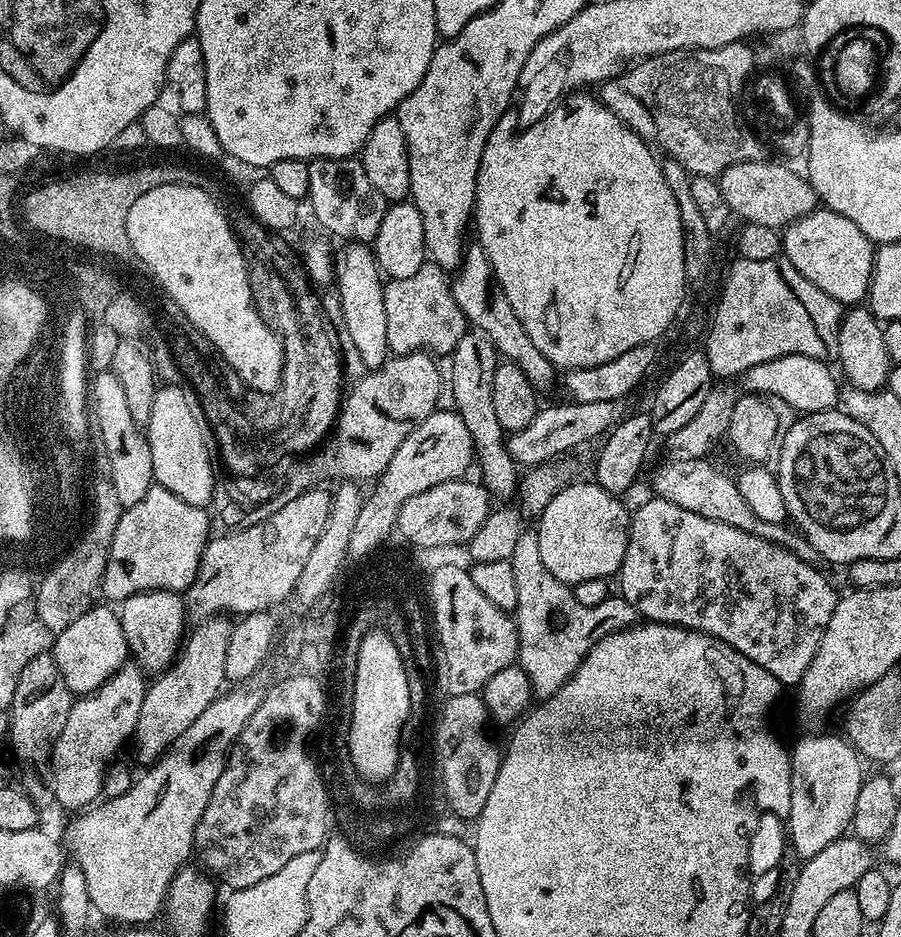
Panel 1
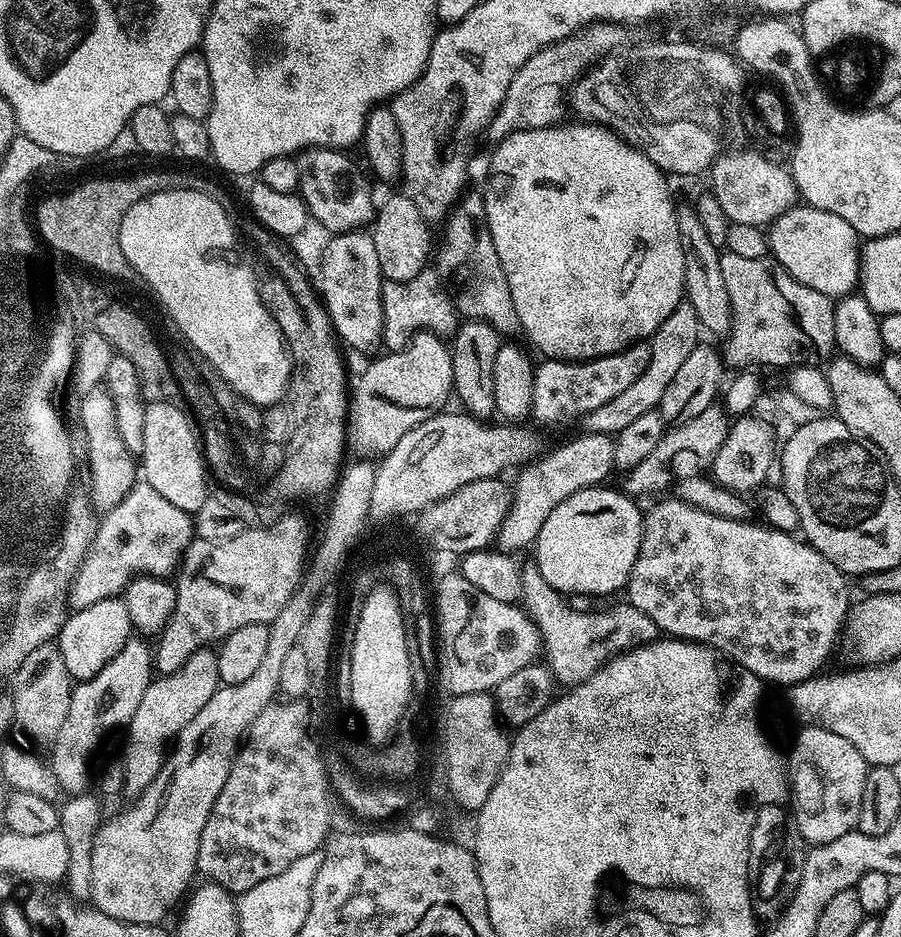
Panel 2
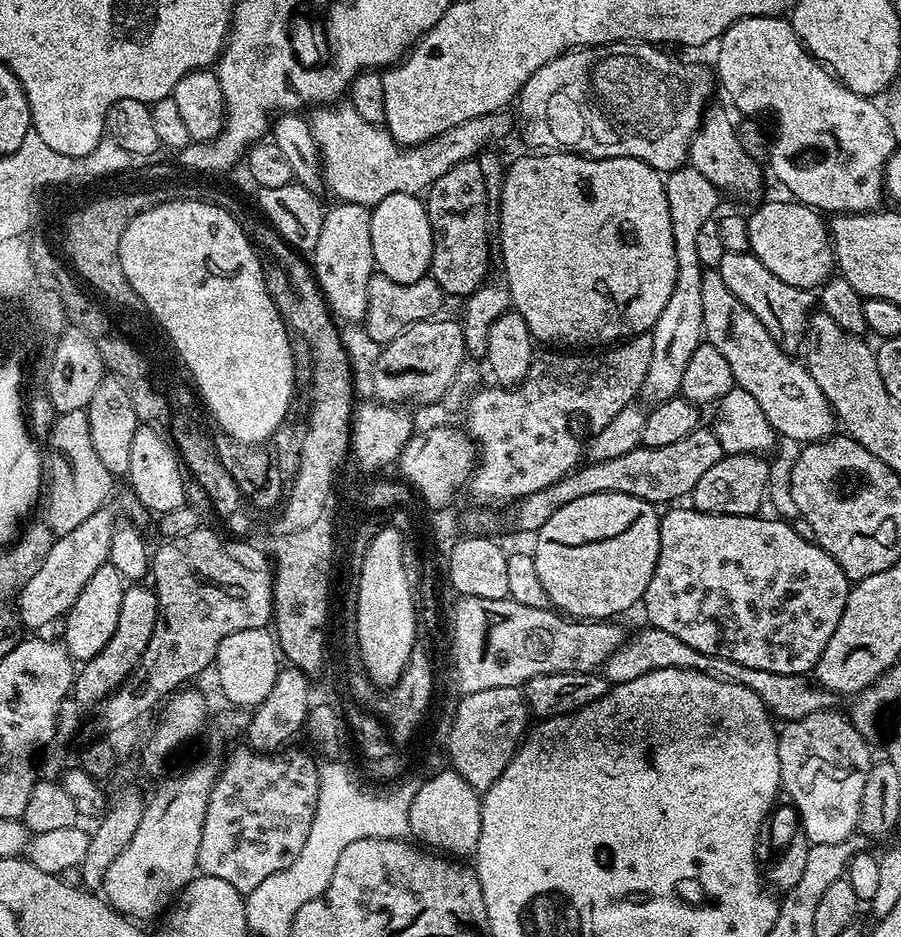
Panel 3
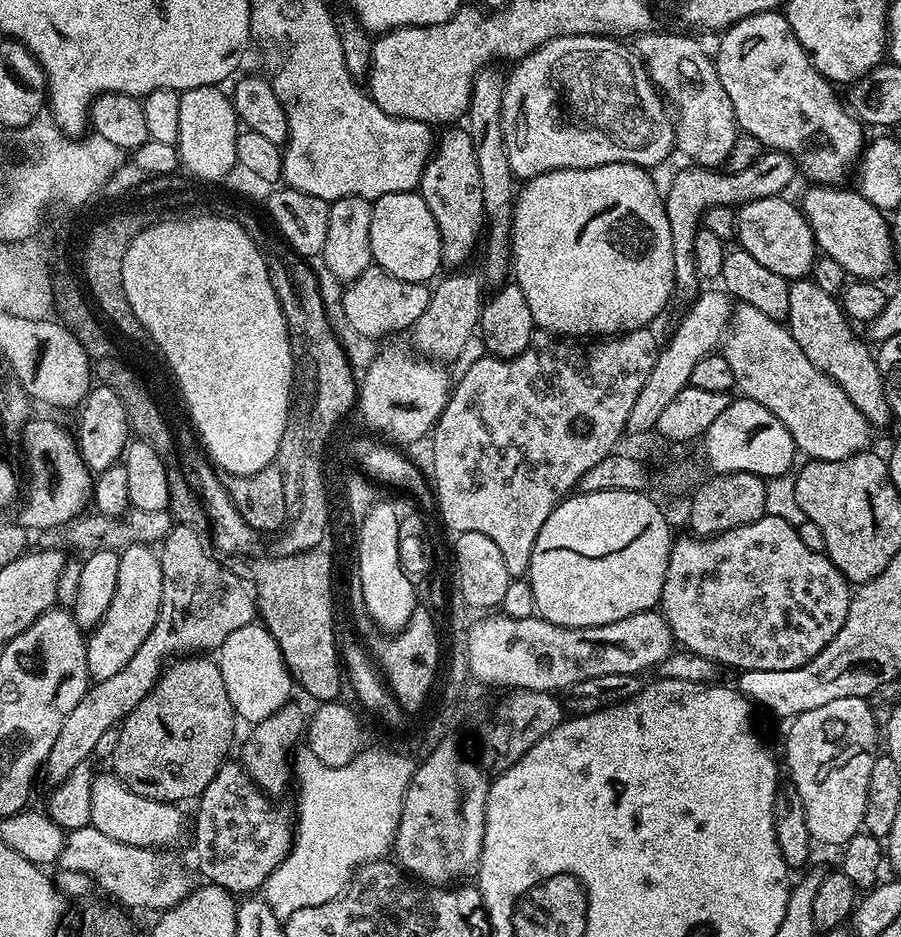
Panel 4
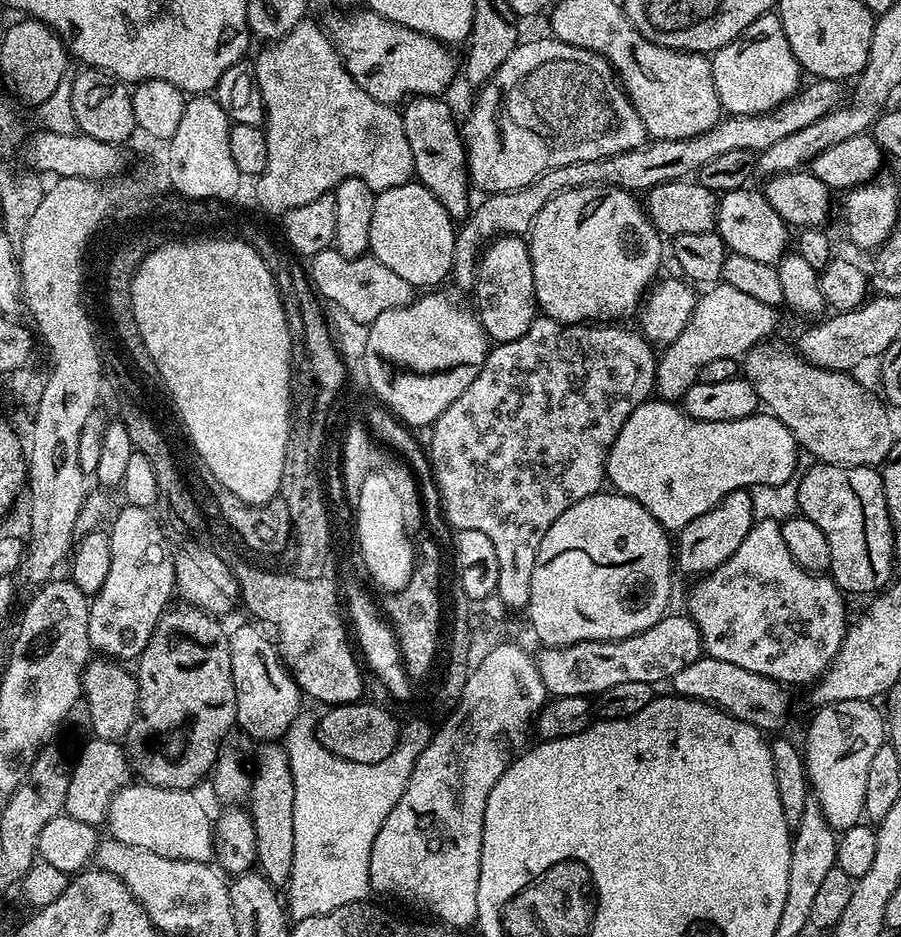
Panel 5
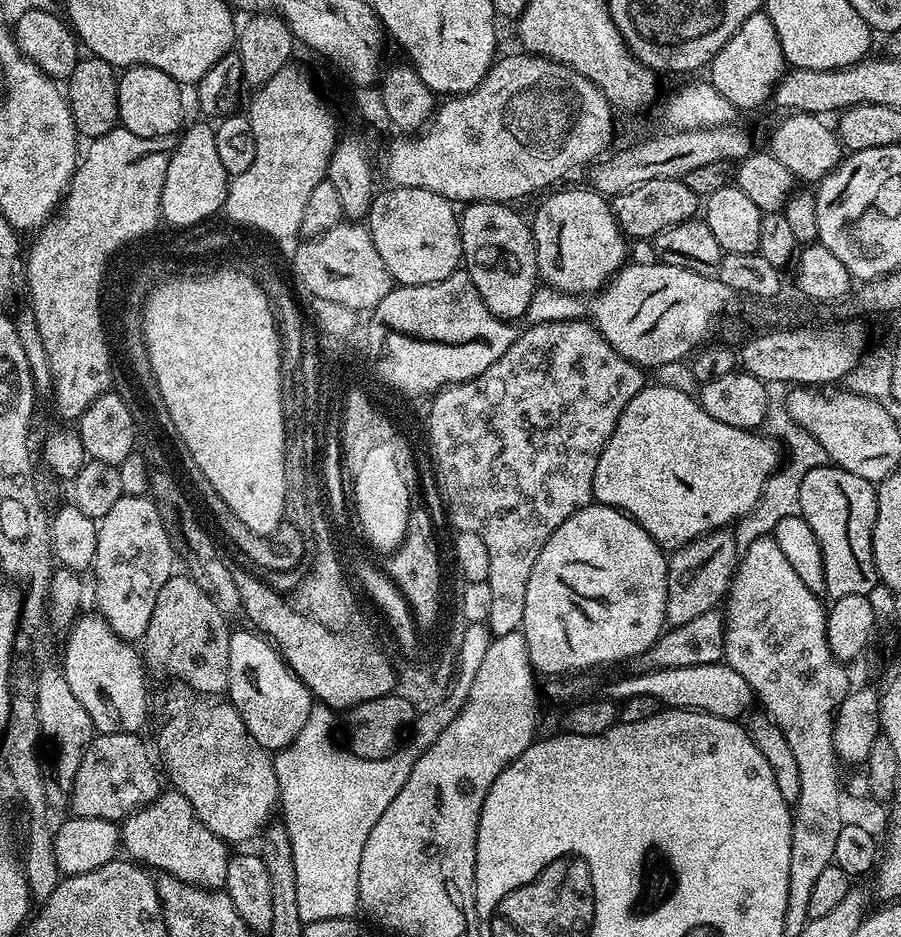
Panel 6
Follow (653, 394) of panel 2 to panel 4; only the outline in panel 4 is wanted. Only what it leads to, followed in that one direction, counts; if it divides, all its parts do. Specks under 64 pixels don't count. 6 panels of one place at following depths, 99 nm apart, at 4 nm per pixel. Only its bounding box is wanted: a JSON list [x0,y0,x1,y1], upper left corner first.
[664,150,798,302]

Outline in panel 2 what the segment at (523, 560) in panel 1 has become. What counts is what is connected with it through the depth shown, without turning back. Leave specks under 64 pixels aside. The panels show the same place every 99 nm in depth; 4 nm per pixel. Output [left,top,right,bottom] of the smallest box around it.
[522,566,661,686]

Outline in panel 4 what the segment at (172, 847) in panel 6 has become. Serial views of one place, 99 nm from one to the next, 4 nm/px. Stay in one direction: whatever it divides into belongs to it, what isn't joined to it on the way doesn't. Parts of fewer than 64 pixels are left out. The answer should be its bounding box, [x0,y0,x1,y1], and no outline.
[90,771,184,849]

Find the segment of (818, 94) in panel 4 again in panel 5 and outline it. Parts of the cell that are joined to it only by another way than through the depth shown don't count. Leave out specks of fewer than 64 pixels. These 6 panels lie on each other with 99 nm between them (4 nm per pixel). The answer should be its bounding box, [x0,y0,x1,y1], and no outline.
[711,14,802,117]

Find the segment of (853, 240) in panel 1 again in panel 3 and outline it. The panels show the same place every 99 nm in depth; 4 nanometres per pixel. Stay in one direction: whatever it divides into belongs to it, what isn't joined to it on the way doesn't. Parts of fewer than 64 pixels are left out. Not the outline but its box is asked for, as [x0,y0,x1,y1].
[747,199,834,290]

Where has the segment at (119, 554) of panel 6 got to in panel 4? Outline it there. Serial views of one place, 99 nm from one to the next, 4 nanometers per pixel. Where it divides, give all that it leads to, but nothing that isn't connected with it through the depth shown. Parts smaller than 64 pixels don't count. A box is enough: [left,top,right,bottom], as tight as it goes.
[86,544,165,681]

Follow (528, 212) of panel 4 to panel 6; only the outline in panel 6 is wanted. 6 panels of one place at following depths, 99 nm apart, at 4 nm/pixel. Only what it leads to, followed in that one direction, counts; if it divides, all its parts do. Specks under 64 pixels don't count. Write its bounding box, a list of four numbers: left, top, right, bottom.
[531,186,629,296]

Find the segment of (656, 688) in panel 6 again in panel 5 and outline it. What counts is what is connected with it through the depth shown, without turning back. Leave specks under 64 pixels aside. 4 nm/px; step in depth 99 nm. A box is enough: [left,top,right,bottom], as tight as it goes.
[672,655,789,734]

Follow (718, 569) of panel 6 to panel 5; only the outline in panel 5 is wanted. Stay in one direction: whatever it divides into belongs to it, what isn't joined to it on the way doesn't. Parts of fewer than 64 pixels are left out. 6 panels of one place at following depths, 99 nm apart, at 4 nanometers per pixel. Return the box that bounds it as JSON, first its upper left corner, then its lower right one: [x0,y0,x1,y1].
[674,488,755,578]

